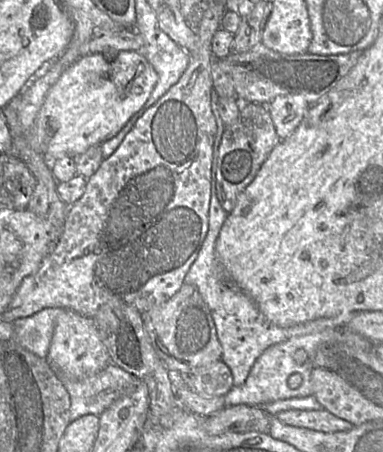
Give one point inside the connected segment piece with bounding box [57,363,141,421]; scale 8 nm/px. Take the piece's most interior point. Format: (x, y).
(92, 395)

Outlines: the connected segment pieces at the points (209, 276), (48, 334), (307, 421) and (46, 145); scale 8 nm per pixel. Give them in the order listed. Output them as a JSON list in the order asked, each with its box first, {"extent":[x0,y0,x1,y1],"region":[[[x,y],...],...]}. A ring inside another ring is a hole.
[{"extent":[184,88,310,387],"region":[[[212,88],[211,93],[211,108],[216,119],[217,133],[213,144],[212,190],[208,231],[197,258],[184,278],[184,282],[194,285],[207,304],[216,327],[216,334],[222,347],[221,360],[229,367],[233,377],[233,386],[237,387],[245,382],[255,361],[267,348],[292,337],[308,335],[310,333],[297,335],[297,333],[293,333],[293,327],[280,327],[269,321],[260,312],[253,300],[234,282],[217,256],[217,238],[228,213],[220,204],[217,194],[217,162],[219,157],[219,145],[224,132],[224,122],[218,111],[217,97],[214,88]]]},{"extent":[9,307,63,358],"region":[[[48,307],[31,316],[17,319],[13,322],[13,333],[9,340],[41,358],[46,358],[57,317],[63,310]]]},{"extent":[276,408,354,433],"region":[[[324,408],[320,410],[289,410],[276,417],[284,424],[324,433],[349,431],[354,425],[339,418]]]},{"extent":[28,51,158,162],"region":[[[138,51],[89,53],[81,57],[62,73],[48,91],[34,127],[28,134],[30,146],[48,162],[53,162],[62,156],[74,156],[85,152],[91,146],[100,145],[114,137],[143,107],[157,80],[158,75],[153,66]]]}]

